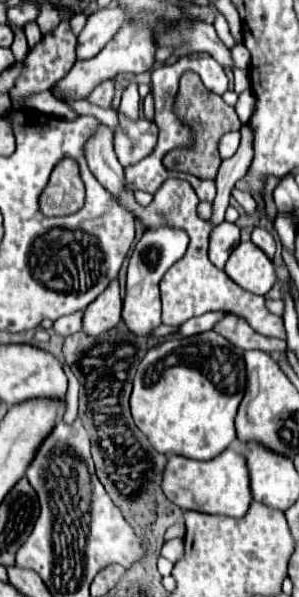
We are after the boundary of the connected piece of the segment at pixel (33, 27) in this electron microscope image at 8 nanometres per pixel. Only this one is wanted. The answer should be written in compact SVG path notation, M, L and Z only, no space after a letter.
M28 22L26 28L24 28L24 34L26 34L26 38L28 38L28 46L30 46L30 48L34 48L34 46L42 40L42 32L38 30L38 24L36 24L36 22Z

